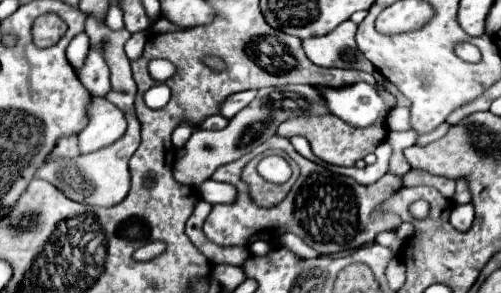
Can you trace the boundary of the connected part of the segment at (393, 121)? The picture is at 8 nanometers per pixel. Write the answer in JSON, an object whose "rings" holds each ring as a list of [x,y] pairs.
{"rings":[[[396,106],[390,114],[388,114],[388,128],[390,130],[408,130],[408,108],[400,108]]]}

